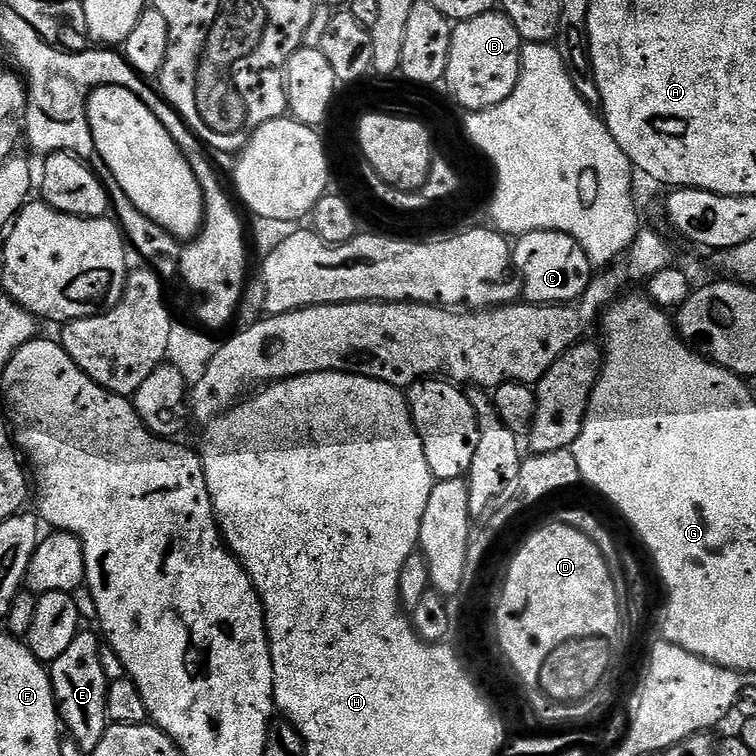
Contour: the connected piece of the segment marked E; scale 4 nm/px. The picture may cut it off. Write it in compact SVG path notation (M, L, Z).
M81 630L74 642L70 642L70 647L62 653L62 658L53 660L50 664L52 689L56 695L56 709L60 711L60 723L70 739L85 754L92 753L98 742L102 742L102 734L106 734L110 723L106 714L106 690L110 682L100 661L101 637L93 632Z

